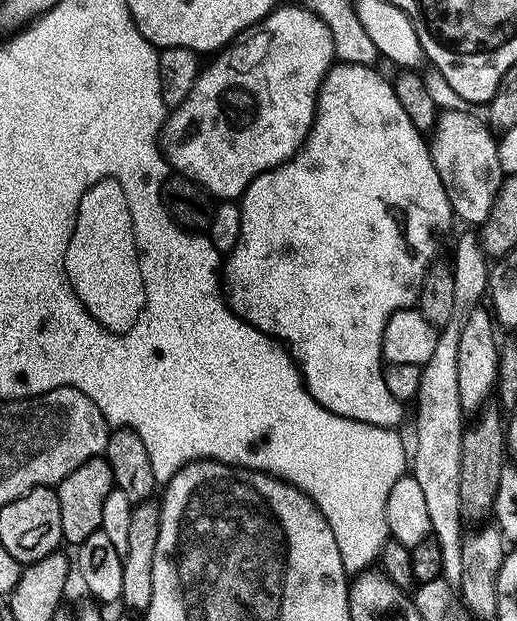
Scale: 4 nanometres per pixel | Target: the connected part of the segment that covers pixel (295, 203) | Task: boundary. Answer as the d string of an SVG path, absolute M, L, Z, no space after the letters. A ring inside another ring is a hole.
M334 63L321 84L321 92L317 96L317 114L313 118L313 125L309 131L309 137L305 139L304 144L301 145L301 149L299 149L290 160L285 161L285 163L278 166L278 168L271 168L269 171L259 174L245 187L245 193L239 197L239 203L241 205L241 237L236 246L233 247L233 251L228 253L227 259L223 264L223 295L236 316L244 318L251 326L255 326L261 332L266 332L267 335L276 338L282 345L287 346L287 351L289 355L293 357L294 364L301 370L301 379L305 382L305 389L309 391L311 398L315 398L315 402L319 402L319 406L323 406L327 410L331 410L343 418L351 418L355 422L367 422L371 426L379 426L380 428L393 428L395 424L395 422L393 422L393 411L399 408L399 401L391 394L391 390L387 390L387 382L385 381L385 373L383 371L381 343L383 342L385 327L389 319L392 318L396 312L401 311L402 308L412 308L418 303L425 276L428 275L434 261L438 259L437 247L440 246L441 239L445 236L445 231L447 231L452 224L455 224L455 217L451 202L445 193L443 182L439 182L439 174L435 170L433 159L429 156L429 145L426 137L418 132L415 126L412 125L406 111L403 110L403 107L399 104L399 100L396 98L392 83L390 83L388 79L385 81L376 70L376 67L370 65Z

